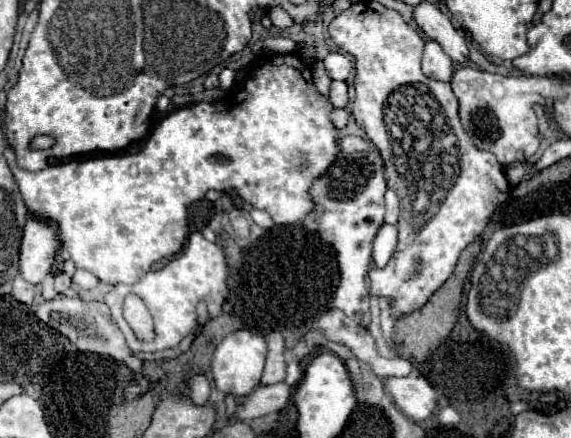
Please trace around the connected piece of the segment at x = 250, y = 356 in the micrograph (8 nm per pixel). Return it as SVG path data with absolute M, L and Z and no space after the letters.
M254 330L232 332L218 344L218 348L214 350L214 356L212 356L212 376L214 376L218 390L230 392L234 396L252 392L260 382L260 374L264 370L264 360L266 360L266 342L262 336L258 336Z

